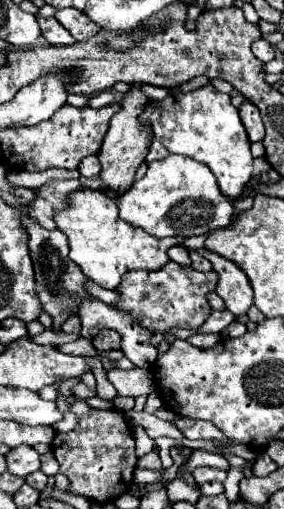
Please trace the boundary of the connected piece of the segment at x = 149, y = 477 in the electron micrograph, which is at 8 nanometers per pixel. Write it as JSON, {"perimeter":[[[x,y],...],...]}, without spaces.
{"perimeter":[[[136,469],[134,471],[134,481],[136,483],[156,483],[158,481],[158,475],[160,473],[154,473],[154,471],[150,471],[150,469]]]}

